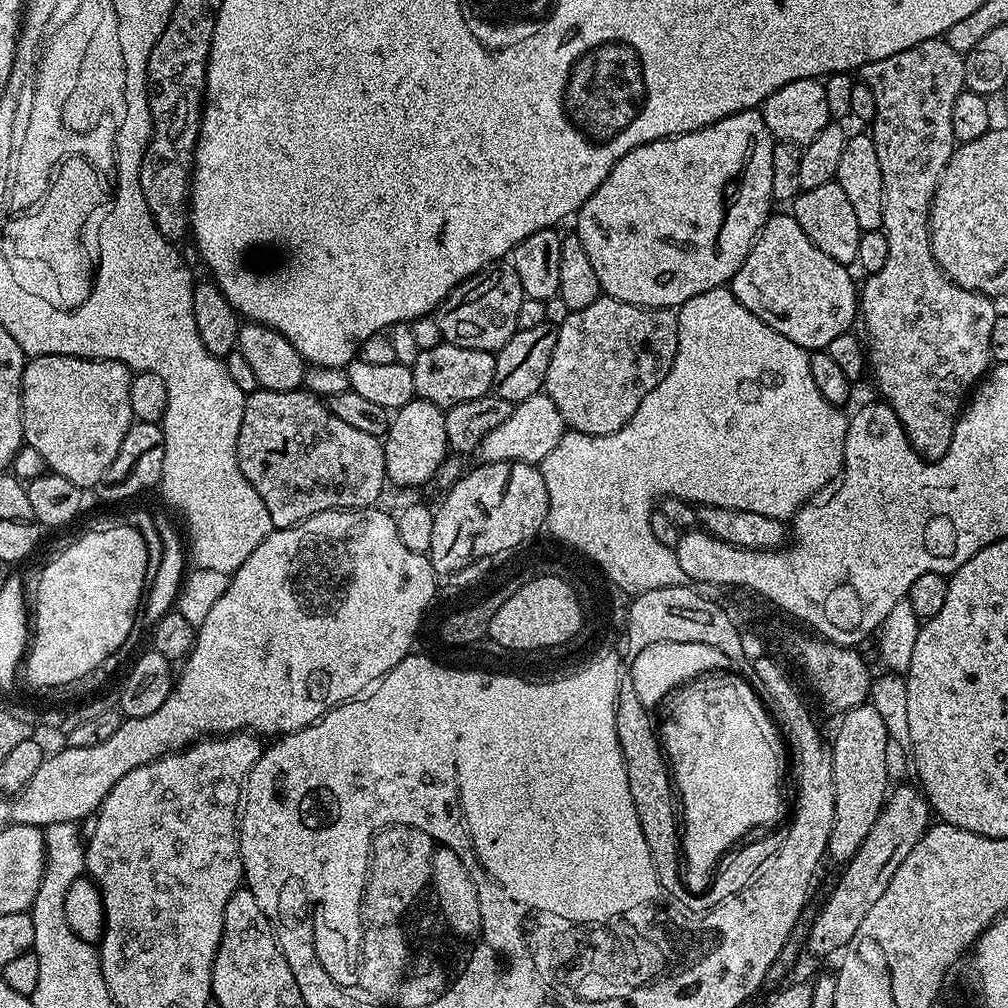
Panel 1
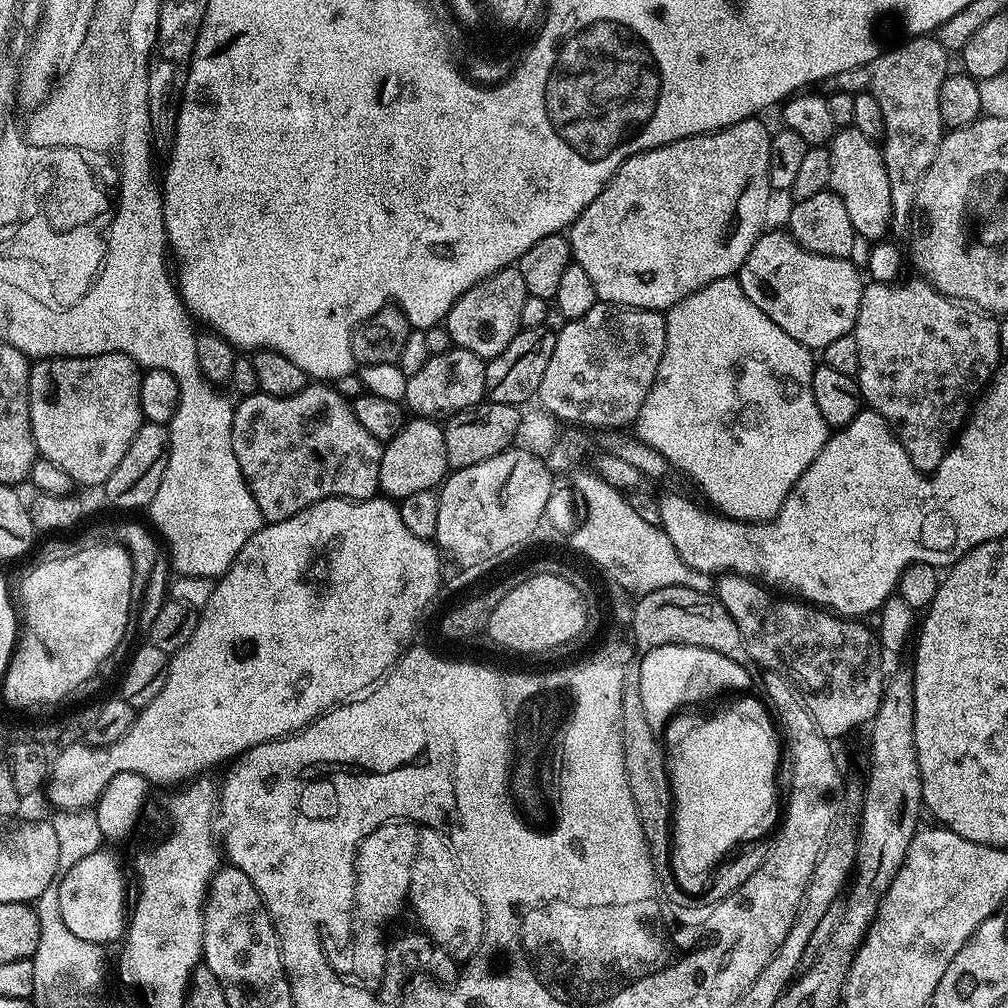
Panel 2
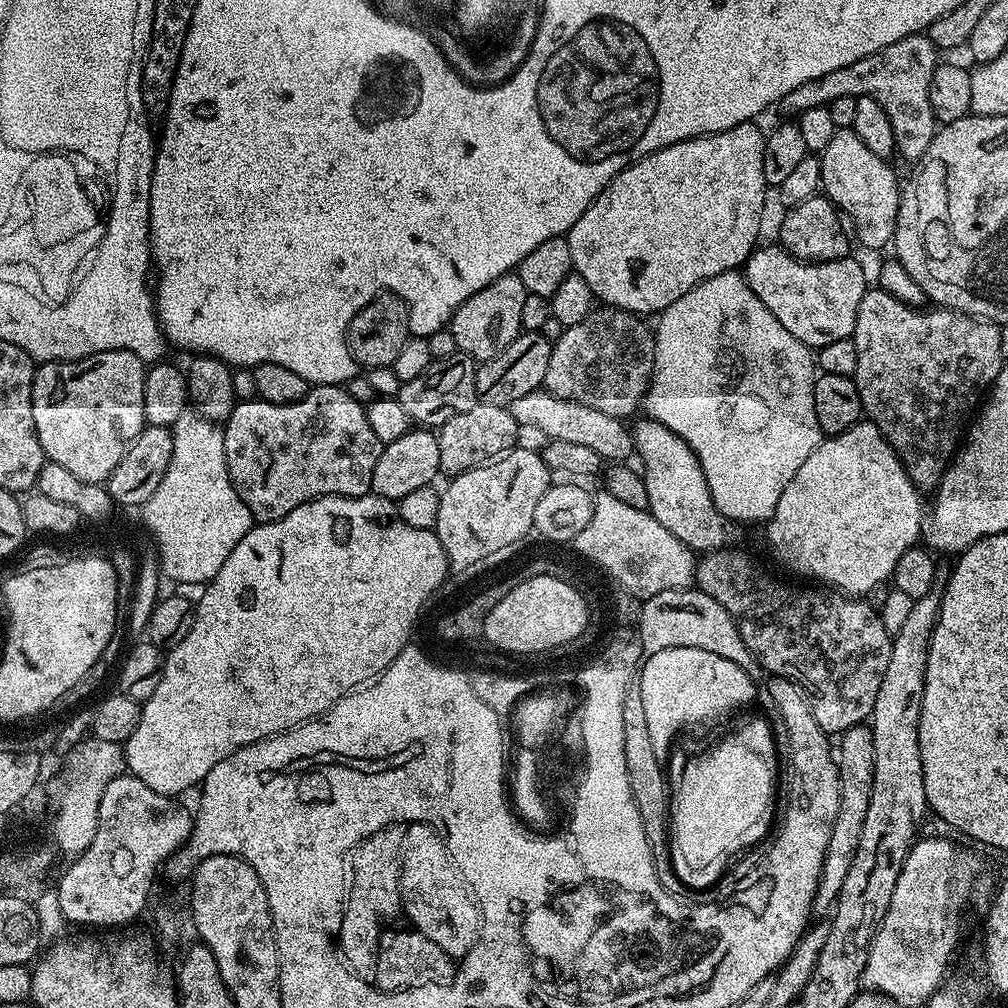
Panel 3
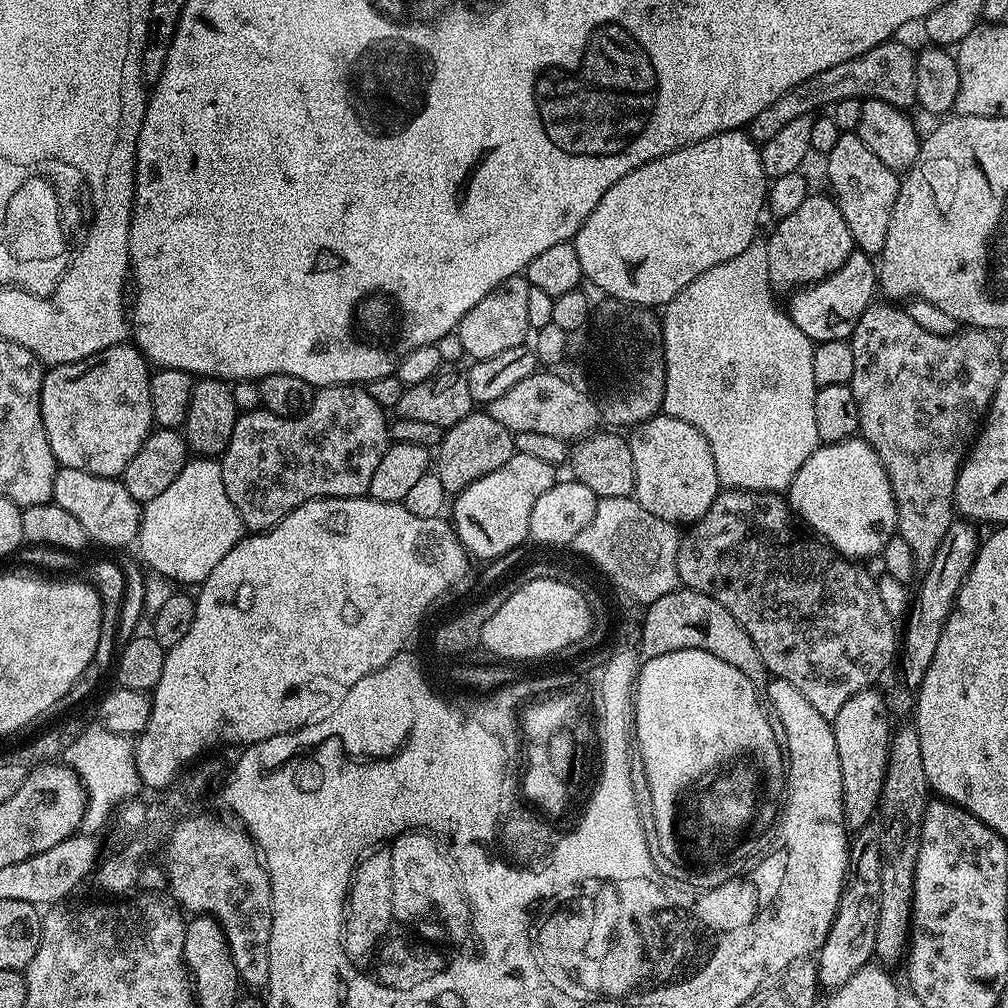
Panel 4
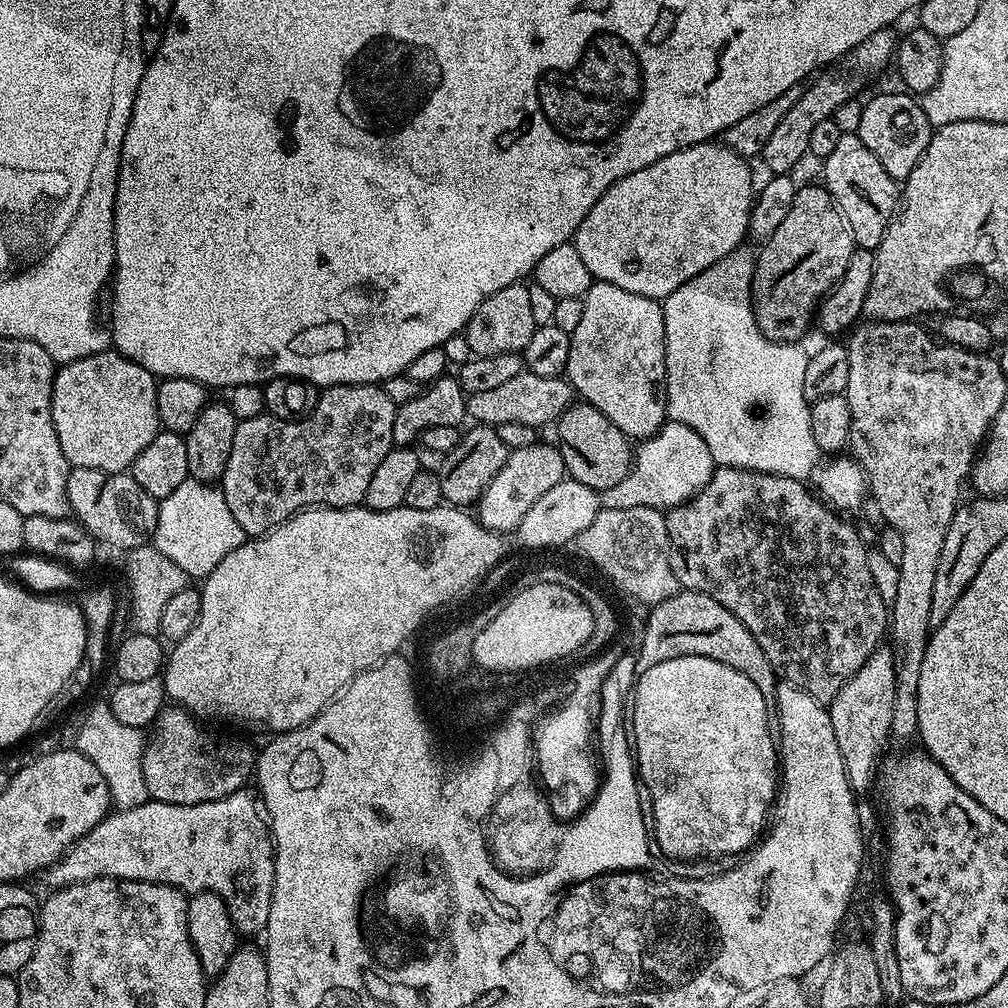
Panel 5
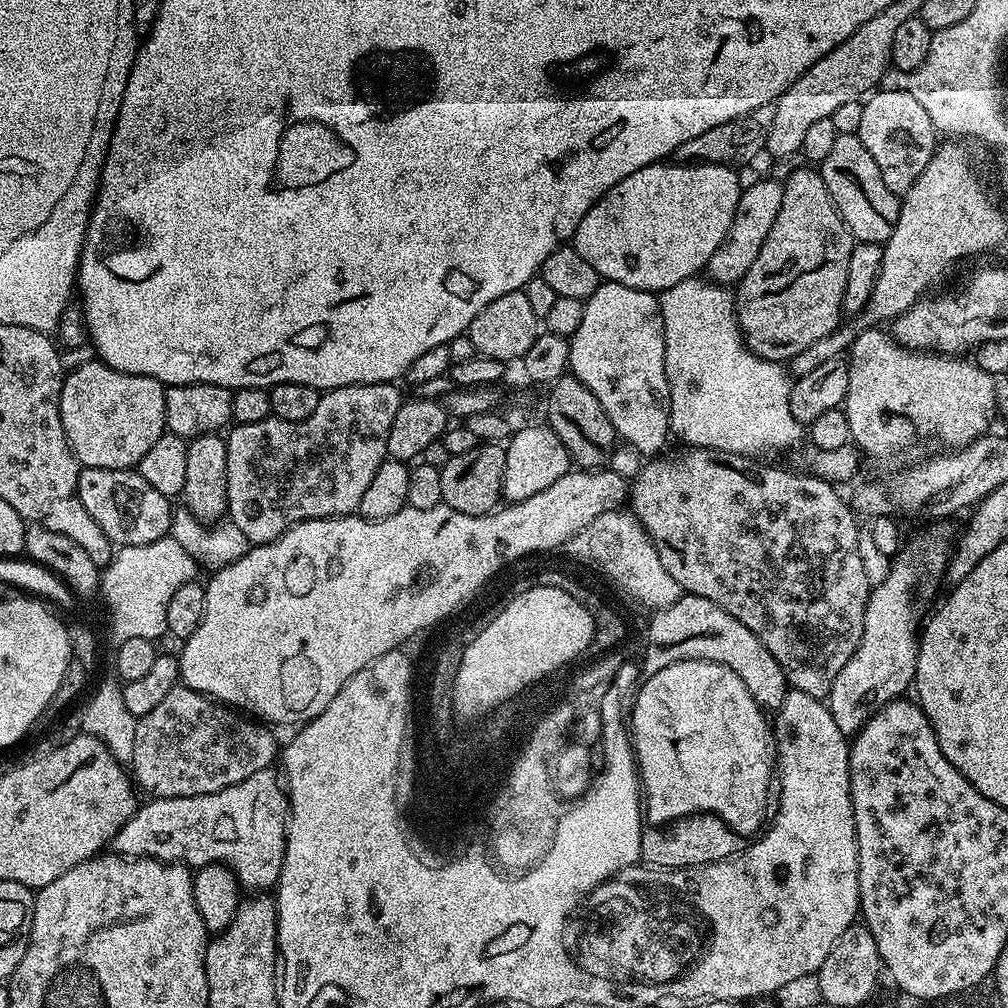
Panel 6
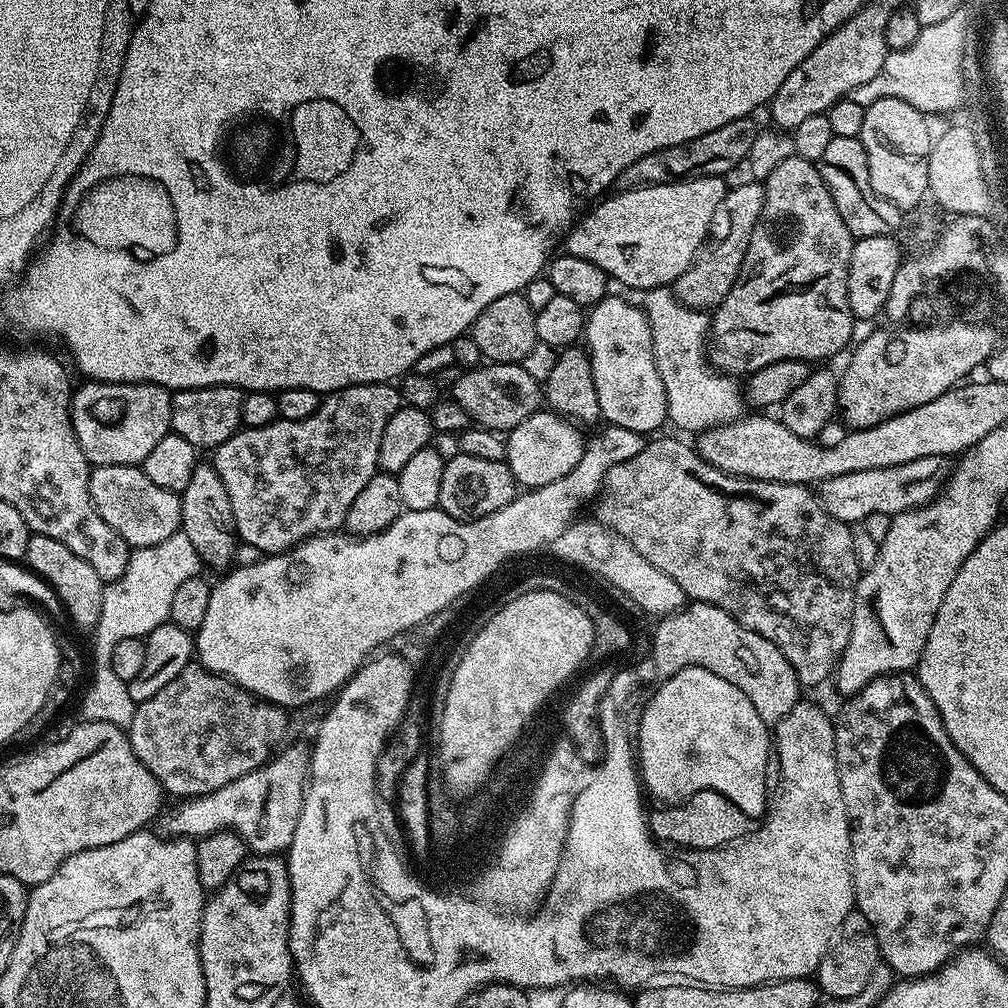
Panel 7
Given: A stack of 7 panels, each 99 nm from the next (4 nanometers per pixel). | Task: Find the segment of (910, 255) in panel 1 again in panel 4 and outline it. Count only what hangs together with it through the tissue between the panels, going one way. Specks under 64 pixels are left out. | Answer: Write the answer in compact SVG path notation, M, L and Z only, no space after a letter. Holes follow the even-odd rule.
M899 39L887 40L884 44L866 50L858 58L850 58L850 62L838 62L838 66L830 66L822 70L822 74L814 74L806 78L806 82L798 82L794 90L786 90L782 98L770 102L766 110L760 111L752 123L747 125L746 131L757 145L762 146L778 130L794 118L812 116L817 110L831 109L833 104L842 102L846 98L854 98L861 102L865 100L881 100L895 108L911 109L916 104L916 91L914 90L914 66L916 65L916 52L908 49L906 45L899 44ZM873 302L858 318L858 326L854 326L850 337L850 343L854 350L854 374L850 385L854 394L854 402L858 402L858 418L860 419L859 435L878 454L878 458L884 464L890 478L892 493L896 496L896 526L898 535L906 538L910 550L914 550L914 558L917 565L927 566L931 564L934 554L938 554L938 546L942 546L942 538L946 530L954 522L954 501L956 498L956 479L960 473L960 466L966 459L966 453L973 443L978 432L978 425L982 417L992 405L994 394L998 390L998 382L1006 371L1005 361L1000 358L1000 349L995 339L991 340L989 333L984 330L957 330L954 334L943 336L942 334L926 334L922 326L917 326L910 318L910 314L904 312L903 307L892 302Z

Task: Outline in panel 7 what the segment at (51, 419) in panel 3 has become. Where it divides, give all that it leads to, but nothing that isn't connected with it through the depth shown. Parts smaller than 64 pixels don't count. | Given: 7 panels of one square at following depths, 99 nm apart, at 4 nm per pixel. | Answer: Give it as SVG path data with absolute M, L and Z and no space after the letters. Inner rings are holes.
M84 382L72 394L72 425L89 465L140 466L146 454L172 432L172 392L160 384Z

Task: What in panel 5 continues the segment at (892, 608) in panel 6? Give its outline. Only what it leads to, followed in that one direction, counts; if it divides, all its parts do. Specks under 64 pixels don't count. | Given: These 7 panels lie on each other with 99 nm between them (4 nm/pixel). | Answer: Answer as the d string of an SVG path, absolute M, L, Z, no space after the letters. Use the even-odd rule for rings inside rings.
M891 647L877 648L876 653L844 683L842 690L838 690L827 709L830 723L834 725L834 739L842 754L842 766L846 770L846 778L853 793L861 794L867 788L869 791L878 775L878 765L885 755L884 746L892 736L894 662Z

